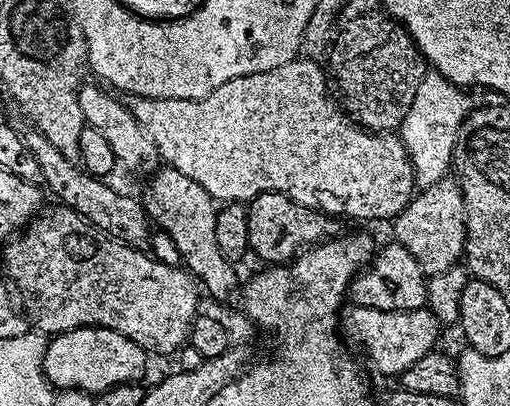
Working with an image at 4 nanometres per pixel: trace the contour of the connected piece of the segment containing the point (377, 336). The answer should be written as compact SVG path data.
M347 304L341 310L341 330L363 349L367 362L379 374L391 378L402 376L414 361L438 345L441 323L428 307L409 310L378 310L368 306Z

